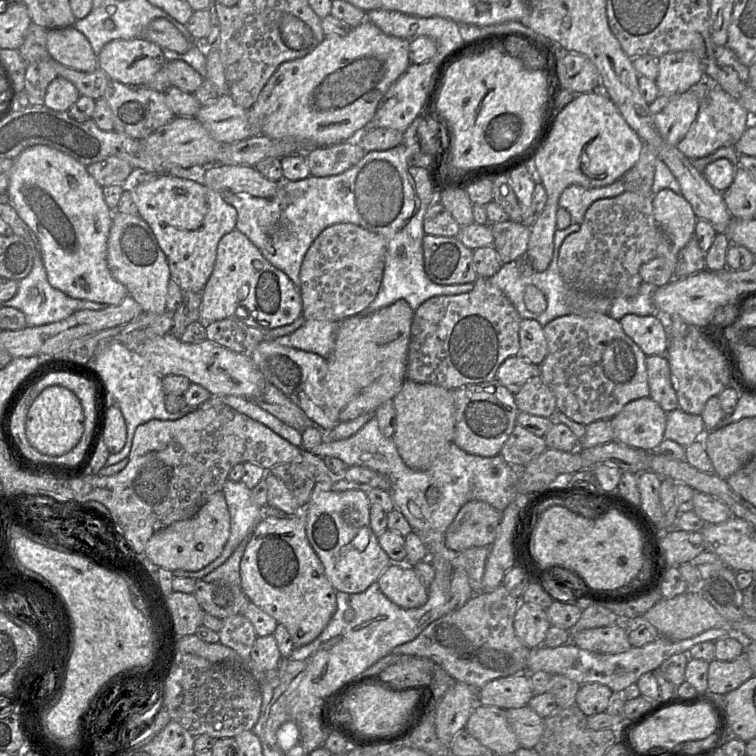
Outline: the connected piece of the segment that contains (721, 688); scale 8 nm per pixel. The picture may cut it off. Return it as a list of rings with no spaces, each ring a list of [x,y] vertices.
[[[745,651],[731,661],[713,659],[709,662],[706,692],[726,695],[753,676],[753,670]]]

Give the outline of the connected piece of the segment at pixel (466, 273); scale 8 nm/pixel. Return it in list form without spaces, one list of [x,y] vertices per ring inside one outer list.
[[[425,234],[422,239],[424,270],[440,285],[474,283],[478,277],[472,261],[473,250],[457,237]]]

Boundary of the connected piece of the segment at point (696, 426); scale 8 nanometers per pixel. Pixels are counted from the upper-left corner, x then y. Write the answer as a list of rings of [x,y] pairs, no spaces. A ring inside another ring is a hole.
[[[679,407],[667,413],[664,439],[687,447],[696,440],[700,440],[705,433],[705,425],[701,415],[688,414]]]

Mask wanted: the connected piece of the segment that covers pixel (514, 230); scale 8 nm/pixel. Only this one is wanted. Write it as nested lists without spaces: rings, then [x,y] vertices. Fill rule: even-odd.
[[[511,220],[488,224],[494,238],[493,248],[503,264],[525,256],[530,237],[530,225]]]

